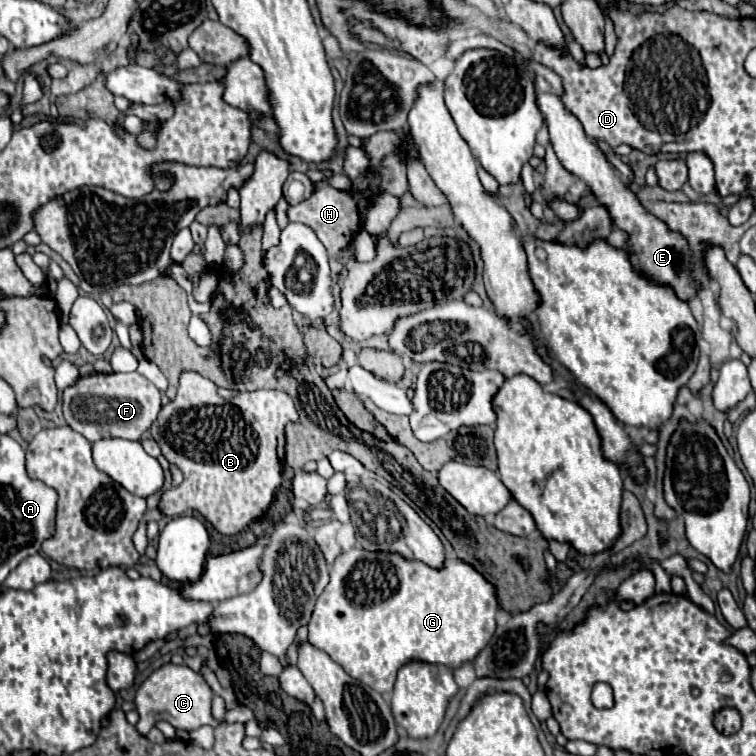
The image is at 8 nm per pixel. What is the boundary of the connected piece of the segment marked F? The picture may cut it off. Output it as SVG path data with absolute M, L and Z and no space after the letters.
M112 372L80 376L72 386L62 390L62 412L68 426L80 432L86 440L118 436L126 440L140 440L152 426L160 410L160 390L138 372Z

